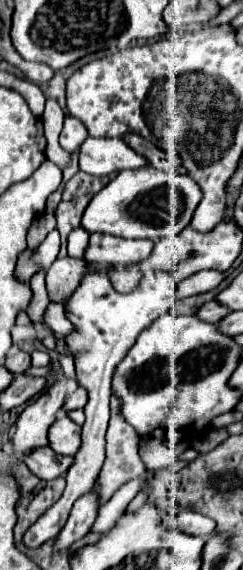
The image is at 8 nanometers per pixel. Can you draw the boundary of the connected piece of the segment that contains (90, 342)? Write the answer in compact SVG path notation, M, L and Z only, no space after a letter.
M90 264L90 272L82 276L80 286L72 292L72 296L66 302L66 318L74 324L74 330L66 336L66 344L74 356L76 366L76 384L86 388L90 394L90 400L86 402L84 414L86 422L82 426L82 448L74 456L74 464L70 466L70 472L66 474L66 490L62 498L48 508L40 520L34 522L24 534L24 544L28 548L38 548L46 540L52 540L60 528L64 526L68 512L72 504L90 492L90 488L96 482L96 476L104 464L104 434L110 420L110 376L116 364L126 356L130 346L134 346L134 340L142 332L142 328L148 328L158 316L166 314L174 306L174 288L176 288L176 276L174 272L148 272L142 276L138 288L128 294L120 294L110 284L110 268L106 264Z

